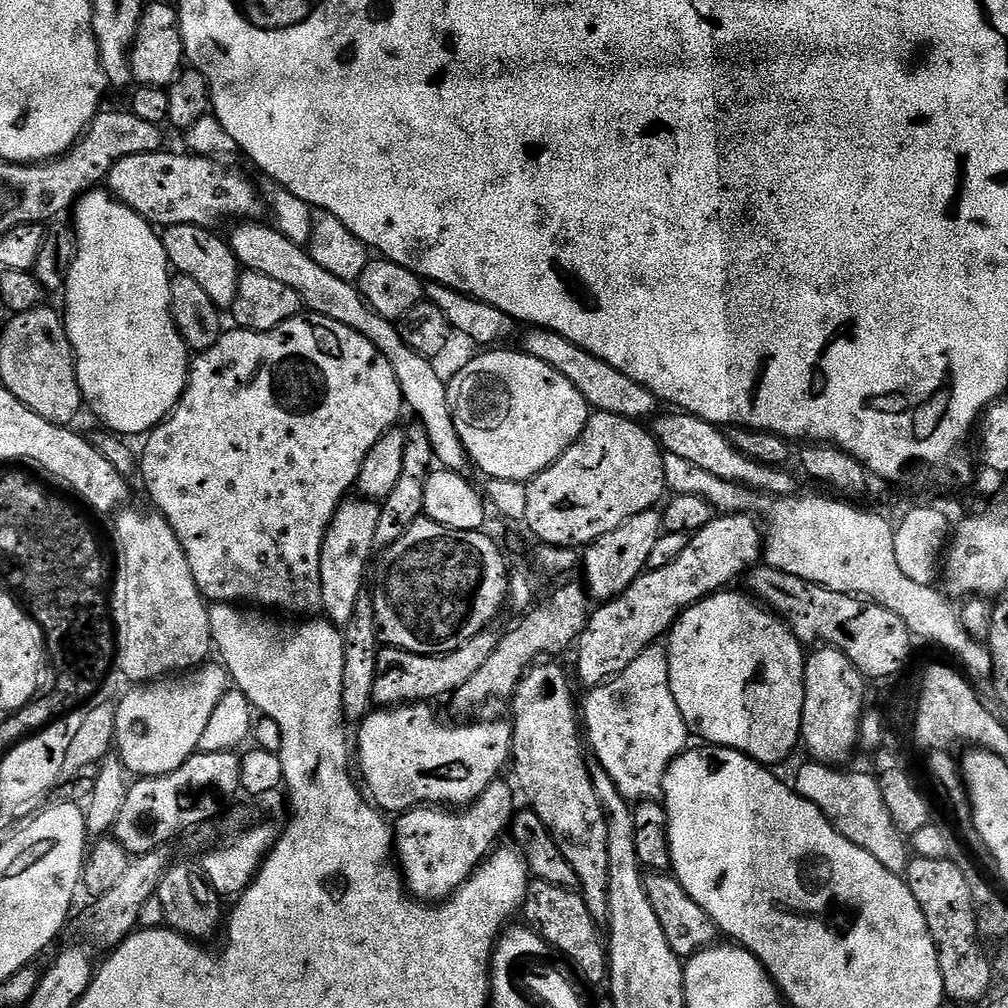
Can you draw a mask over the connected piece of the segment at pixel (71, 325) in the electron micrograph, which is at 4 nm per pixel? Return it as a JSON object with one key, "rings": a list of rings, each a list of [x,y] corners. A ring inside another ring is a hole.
{"rings":[[[93,190],[84,193],[74,205],[76,212],[76,224],[74,223],[74,235],[76,238],[76,257],[68,271],[68,283],[64,286],[62,299],[62,319],[64,328],[68,331],[68,337],[72,343],[72,352],[76,355],[76,373],[78,374],[78,386],[84,396],[84,404],[92,407],[92,412],[101,420],[105,429],[119,434],[121,437],[140,436],[152,431],[158,424],[163,424],[172,414],[176,403],[180,401],[180,395],[188,385],[188,373],[190,371],[190,349],[188,343],[180,336],[176,329],[176,323],[172,320],[170,308],[170,282],[173,273],[170,271],[168,255],[164,249],[161,233],[148,221],[142,219],[133,208],[127,208],[122,201],[117,200],[107,190]]]}

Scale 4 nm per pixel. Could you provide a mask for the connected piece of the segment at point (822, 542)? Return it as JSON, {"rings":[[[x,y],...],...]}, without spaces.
{"rings":[[[785,496],[773,499],[769,503],[772,505],[768,508],[768,528],[766,524],[766,543],[762,553],[763,563],[767,567],[794,574],[806,582],[835,592],[845,592],[848,596],[859,596],[871,600],[874,604],[881,604],[886,610],[898,614],[898,618],[902,618],[902,622],[908,624],[913,637],[920,639],[921,636],[922,639],[945,648],[950,655],[957,656],[965,664],[965,669],[991,669],[992,659],[987,647],[972,638],[963,628],[959,611],[956,608],[952,609],[953,601],[939,587],[913,582],[911,578],[906,578],[906,574],[902,574],[898,558],[894,558],[896,533],[891,523],[888,525],[882,517],[875,516],[872,512],[851,508],[848,505],[851,503],[840,498],[827,500],[824,496],[802,496]]]}

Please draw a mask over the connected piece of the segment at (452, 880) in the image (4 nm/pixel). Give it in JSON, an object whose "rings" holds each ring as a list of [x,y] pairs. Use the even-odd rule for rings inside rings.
{"rings":[[[498,778],[463,810],[421,806],[401,812],[394,820],[394,856],[411,895],[425,902],[447,900],[487,861],[496,839],[505,835],[517,811],[513,785]]]}

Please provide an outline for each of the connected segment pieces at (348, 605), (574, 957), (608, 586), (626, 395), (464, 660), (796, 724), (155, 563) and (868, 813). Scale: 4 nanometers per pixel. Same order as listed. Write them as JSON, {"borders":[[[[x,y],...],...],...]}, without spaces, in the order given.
{"borders":[[[[345,498],[336,507],[328,532],[324,535],[324,545],[320,555],[322,570],[323,615],[331,623],[343,626],[350,622],[354,606],[365,591],[364,575],[368,572],[368,559],[374,556],[374,530],[378,530],[379,503],[363,498]]],[[[533,879],[524,899],[523,916],[523,923],[560,953],[576,969],[581,980],[592,986],[602,983],[603,980],[605,983],[608,976],[606,940],[594,918],[590,918],[590,910],[586,910],[586,902],[579,891],[559,888],[556,884]]],[[[649,510],[634,514],[634,518],[610,530],[610,534],[602,534],[602,538],[593,540],[582,552],[583,583],[587,595],[596,602],[607,602],[621,596],[648,568],[650,550],[654,550],[654,542],[663,532],[663,515],[659,511]]],[[[532,326],[525,332],[528,333],[524,336],[523,351],[538,358],[538,362],[546,362],[546,366],[562,373],[570,382],[570,386],[574,386],[574,390],[578,390],[578,394],[586,398],[589,409],[609,412],[637,422],[647,421],[657,415],[656,395],[646,390],[646,386],[634,382],[634,378],[622,374],[622,370],[610,366],[605,360],[590,354],[582,346],[570,342],[570,338],[562,338],[562,334],[551,332],[548,328]]],[[[485,630],[474,634],[472,640],[468,640],[462,646],[458,646],[445,656],[419,656],[413,652],[407,652],[401,648],[381,647],[378,654],[378,670],[374,682],[373,701],[380,706],[395,706],[398,704],[415,704],[417,702],[435,701],[435,696],[447,697],[456,692],[478,670],[482,670],[483,664],[498,650],[501,633],[499,631]]],[[[721,590],[700,600],[694,606],[690,606],[685,612],[681,612],[675,624],[667,633],[666,651],[668,654],[668,669],[670,670],[670,690],[674,694],[674,702],[678,702],[678,710],[682,710],[682,718],[688,723],[689,733],[701,736],[709,745],[718,748],[733,748],[736,752],[742,752],[751,760],[765,766],[780,764],[792,751],[796,744],[801,743],[800,727],[802,726],[802,706],[804,705],[804,662],[806,659],[805,649],[802,647],[795,634],[788,629],[787,623],[775,612],[761,606],[751,595],[743,591]]],[[[125,507],[123,510],[115,513],[116,521],[112,524],[112,544],[116,547],[116,560],[114,556],[114,579],[110,584],[110,615],[114,625],[114,635],[116,637],[116,655],[115,663],[120,664],[120,672],[128,680],[136,680],[132,682],[156,682],[161,678],[171,677],[173,674],[183,674],[193,668],[200,667],[209,659],[208,651],[213,651],[212,631],[210,630],[210,620],[208,618],[209,605],[203,596],[200,595],[198,586],[194,582],[194,574],[190,570],[190,562],[186,558],[186,554],[180,545],[180,539],[174,534],[172,527],[168,525],[168,519],[161,516],[155,510],[147,510],[143,512],[140,508]]],[[[807,763],[796,772],[796,793],[818,806],[820,813],[836,827],[838,834],[854,842],[854,846],[866,850],[866,854],[874,854],[886,870],[903,873],[910,859],[910,848],[905,837],[892,825],[890,810],[884,808],[879,779],[871,771],[844,772],[848,770],[830,764]]]]}

